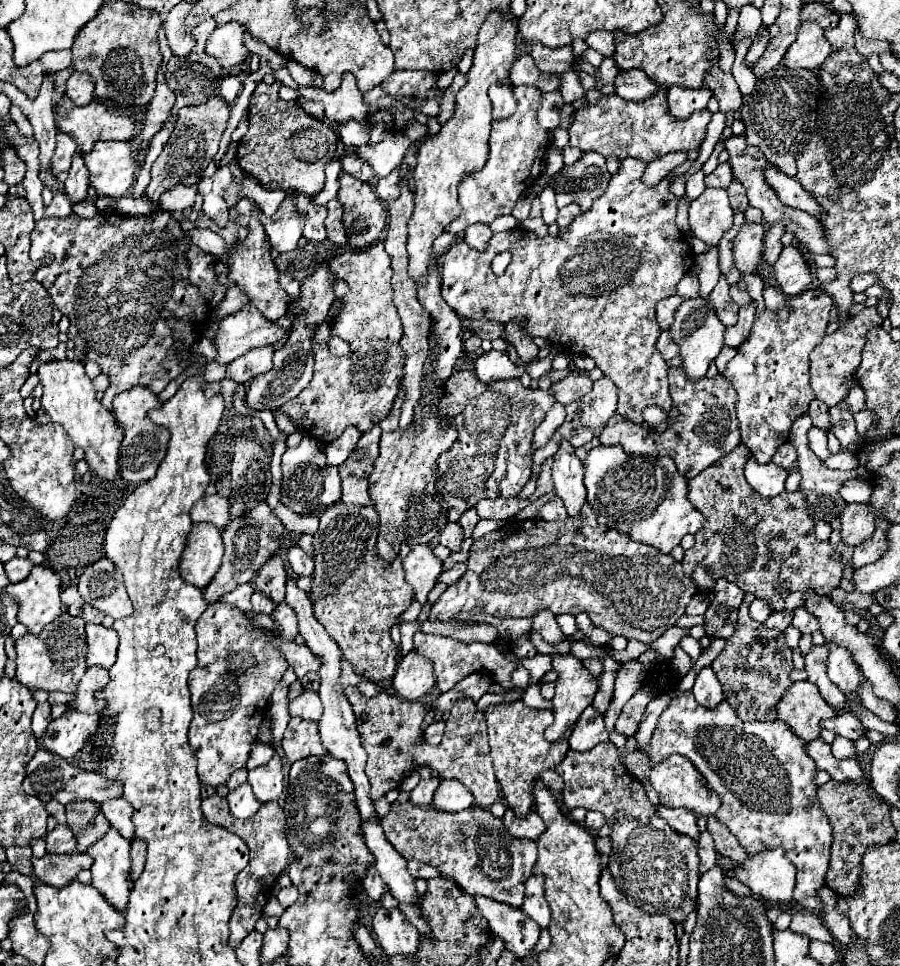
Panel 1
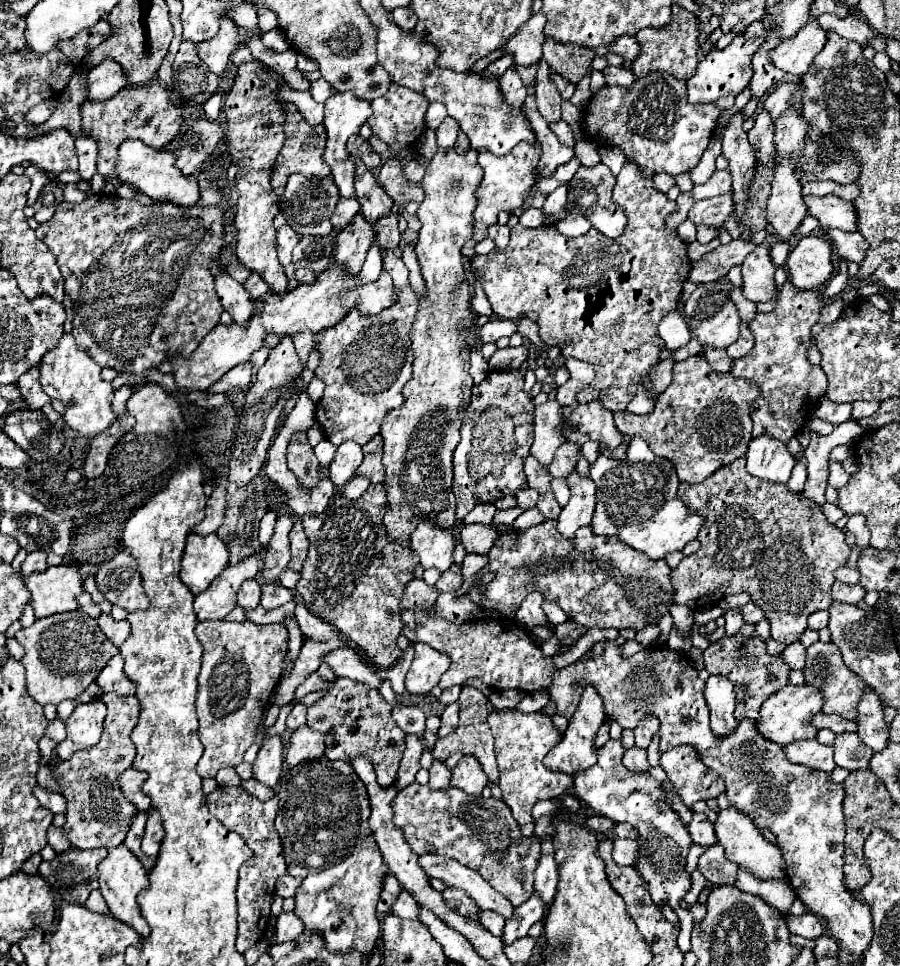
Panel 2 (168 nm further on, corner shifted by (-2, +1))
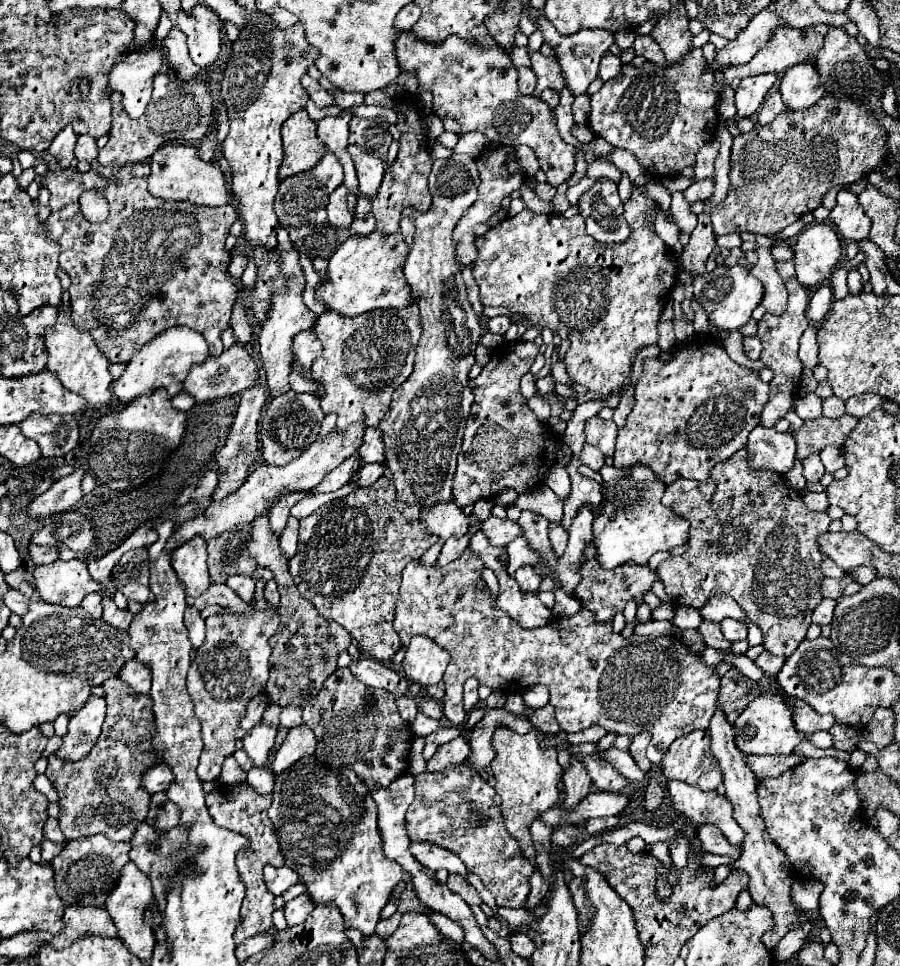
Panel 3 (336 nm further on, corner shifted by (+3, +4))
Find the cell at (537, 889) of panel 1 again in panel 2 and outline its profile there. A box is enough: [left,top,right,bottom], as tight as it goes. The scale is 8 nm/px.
[534,838,558,906]

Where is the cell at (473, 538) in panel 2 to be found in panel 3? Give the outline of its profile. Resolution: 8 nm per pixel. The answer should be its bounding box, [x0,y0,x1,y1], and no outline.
[481,517,523,547]

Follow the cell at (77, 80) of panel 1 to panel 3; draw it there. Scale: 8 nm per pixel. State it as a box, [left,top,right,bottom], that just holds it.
[109,47,163,117]

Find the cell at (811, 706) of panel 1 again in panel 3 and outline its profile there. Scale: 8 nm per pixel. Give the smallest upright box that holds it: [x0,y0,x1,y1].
[735,695,803,755]

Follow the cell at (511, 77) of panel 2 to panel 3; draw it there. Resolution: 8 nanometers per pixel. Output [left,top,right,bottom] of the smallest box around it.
[519,67,537,95]

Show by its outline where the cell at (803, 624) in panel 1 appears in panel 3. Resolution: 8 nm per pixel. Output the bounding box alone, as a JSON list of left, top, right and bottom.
[813,599,837,625]

